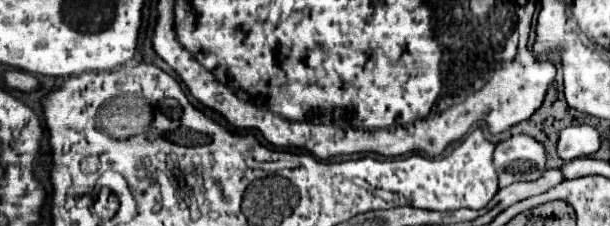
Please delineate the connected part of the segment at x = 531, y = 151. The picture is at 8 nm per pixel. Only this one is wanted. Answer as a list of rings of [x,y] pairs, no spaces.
[[[514,135],[496,145],[494,167],[500,187],[518,181],[534,181],[546,171],[544,147],[530,135]]]

